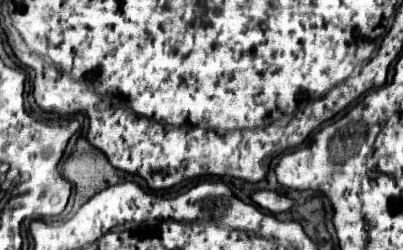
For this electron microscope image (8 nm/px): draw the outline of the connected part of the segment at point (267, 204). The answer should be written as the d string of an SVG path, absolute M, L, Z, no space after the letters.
M258 190L252 194L252 202L256 202L260 208L270 210L270 212L284 212L288 210L294 202L274 190Z

